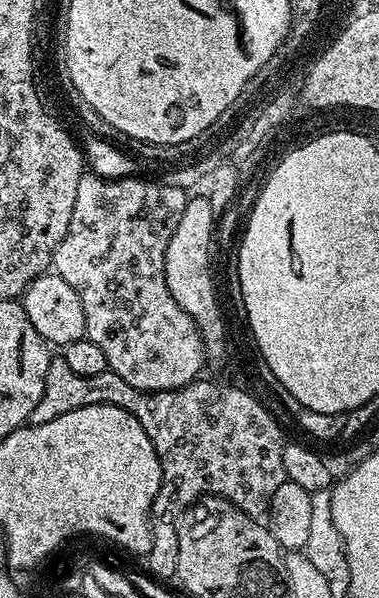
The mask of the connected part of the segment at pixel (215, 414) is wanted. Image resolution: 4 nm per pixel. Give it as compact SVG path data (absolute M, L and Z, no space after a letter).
M55 355L49 363L49 371L45 371L45 391L41 391L41 403L37 403L31 412L30 424L40 425L49 423L49 419L58 419L60 415L69 415L69 411L77 411L83 405L116 405L132 413L137 423L141 423L145 435L149 435L157 451L163 480L163 486L157 491L151 508L151 549L145 554L146 572L156 579L175 577L179 550L177 522L200 497L218 495L233 503L243 513L258 518L271 508L273 491L277 491L277 487L281 487L281 483L287 480L283 458L285 438L278 419L253 394L243 389L234 389L231 385L214 385L211 381L203 380L207 379L196 379L176 389L151 393L147 389L138 389L125 383L121 375L110 371L93 375L92 378L77 375L63 355Z

